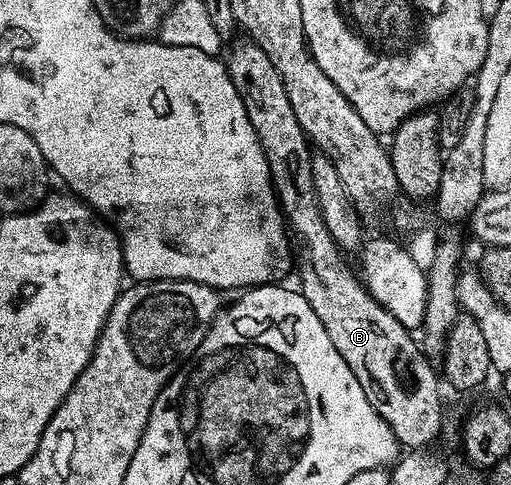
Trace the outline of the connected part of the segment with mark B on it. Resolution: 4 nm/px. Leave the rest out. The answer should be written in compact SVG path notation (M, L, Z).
M246 40L246 43L244 43L243 46L238 46L235 48L234 51L231 52L230 58L228 57L228 69L230 71L230 79L232 80L232 84L236 84L236 92L238 93L237 97L240 100L244 100L244 112L248 112L248 120L252 124L252 128L256 132L256 136L258 137L258 139L260 140L260 144L262 145L262 151L264 152L264 156L268 160L268 168L270 169L270 182L273 183L274 185L274 194L277 195L278 197L278 204L281 209L283 219L288 227L289 233L292 235L292 238L293 238L293 233L294 233L294 238L296 241L298 241L298 250L296 246L296 258L298 254L298 282L299 284L297 283L297 285L300 287L300 293L302 293L302 295L304 296L304 300L308 300L308 304L312 308L312 312L316 312L316 316L320 316L320 324L324 324L324 332L328 332L328 340L332 340L332 344L336 344L336 352L340 352L340 356L344 356L344 364L348 364L348 368L352 368L352 372L356 376L356 380L360 380L360 388L364 388L364 392L368 396L368 400L374 405L378 415L381 416L382 419L388 423L388 425L390 425L390 427L392 428L392 432L398 438L399 443L401 443L403 447L409 448L410 450L422 450L423 448L433 447L430 445L432 445L433 442L437 440L438 433L440 433L442 430L442 386L443 386L443 383L440 381L439 371L436 369L436 366L433 366L433 364L430 363L429 360L426 359L424 355L422 355L421 348L418 347L416 343L414 343L413 336L410 335L408 331L406 331L407 323L403 321L403 319L401 318L392 316L392 312L388 312L387 310L385 310L384 307L382 307L380 303L377 302L377 300L375 300L375 298L372 295L370 295L369 292L367 292L366 287L361 277L359 277L359 275L356 273L355 267L353 270L353 268L350 267L348 263L346 263L346 261L348 261L347 255L341 250L340 247L338 247L338 245L336 244L336 240L332 240L332 232L328 232L328 224L324 224L324 216L320 212L320 204L316 200L316 184L312 184L312 146L306 137L304 128L300 128L300 120L296 120L296 112L292 112L292 103L288 101L288 92L284 92L284 80L280 76L280 72L276 72L276 64L272 64L272 60L268 60L268 56L262 51L261 48L259 48L259 46L256 43L254 43L254 41Z

